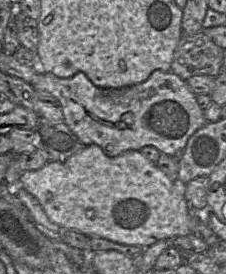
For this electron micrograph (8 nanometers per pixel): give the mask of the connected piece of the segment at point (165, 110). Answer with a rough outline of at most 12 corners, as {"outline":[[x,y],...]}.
{"outline":[[38,69],[85,146],[179,158],[208,122],[186,80],[123,88]]}

